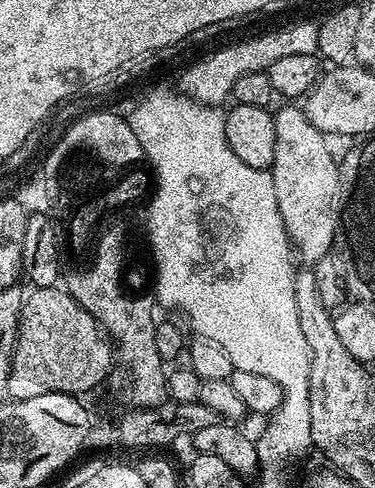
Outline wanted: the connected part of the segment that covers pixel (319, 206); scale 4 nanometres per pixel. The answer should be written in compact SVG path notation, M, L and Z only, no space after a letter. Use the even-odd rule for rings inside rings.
M285 103L281 110L273 113L275 123L275 159L271 172L275 179L275 199L279 203L279 215L283 215L283 227L289 236L290 246L302 262L312 263L327 255L337 240L339 222L343 217L343 193L341 197L341 173L337 170L337 161L329 150L326 134L321 133L307 119L304 108L293 103Z

